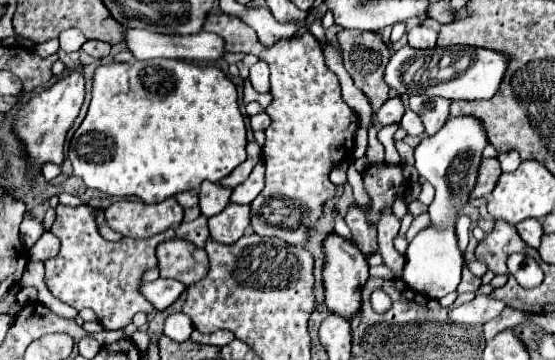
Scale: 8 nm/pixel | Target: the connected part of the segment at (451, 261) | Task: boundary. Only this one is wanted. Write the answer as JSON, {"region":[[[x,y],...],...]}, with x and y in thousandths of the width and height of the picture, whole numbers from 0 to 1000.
{"region":[[[832,319],[807,331],[789,369],[760,386],[750,408],[746,464],[757,492],[782,514],[786,547],[771,575],[775,625],[742,664],[742,681],[735,681],[732,697],[732,742],[724,775],[742,808],[753,808],[778,831],[793,831],[822,808],[836,742],[836,708],[825,686],[822,658],[822,614],[829,603],[829,581],[847,558],[847,536],[858,519],[868,419],[876,403],[879,381],[865,331]]]}

